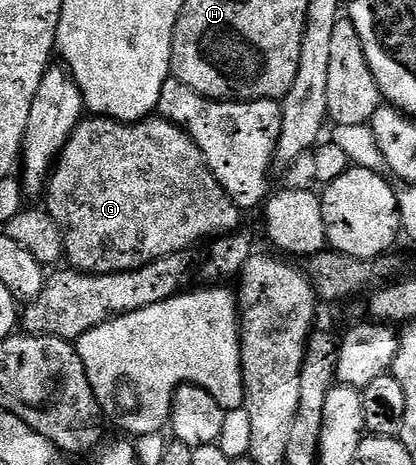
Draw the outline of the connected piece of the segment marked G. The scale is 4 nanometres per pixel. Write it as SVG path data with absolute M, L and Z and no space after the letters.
M101 117L83 118L67 141L66 148L58 156L58 162L55 163L53 171L50 172L50 182L46 184L44 192L45 199L45 210L49 211L50 216L61 225L62 234L66 236L65 262L73 270L84 271L88 275L111 275L113 271L134 271L137 267L156 261L160 257L168 257L177 251L190 251L193 243L198 243L201 239L221 237L243 226L243 208L230 200L229 193L222 188L220 181L210 172L210 167L206 164L206 159L196 145L196 141L181 127L161 117L147 117L139 119L137 123L120 123L117 119Z

